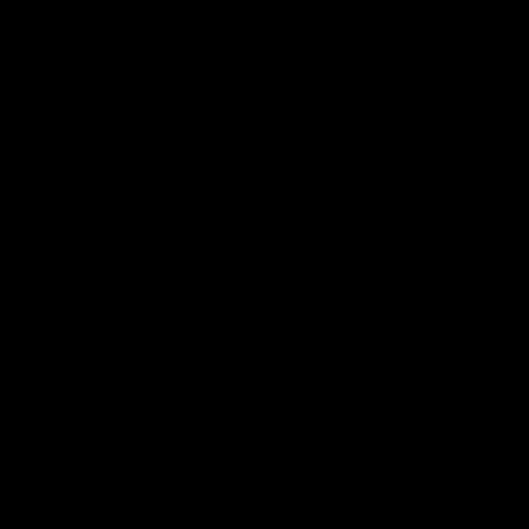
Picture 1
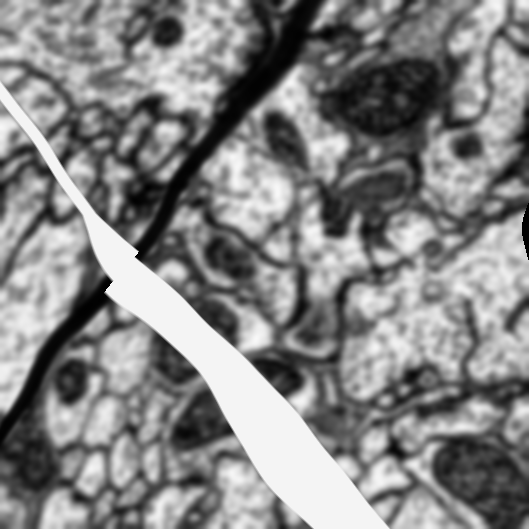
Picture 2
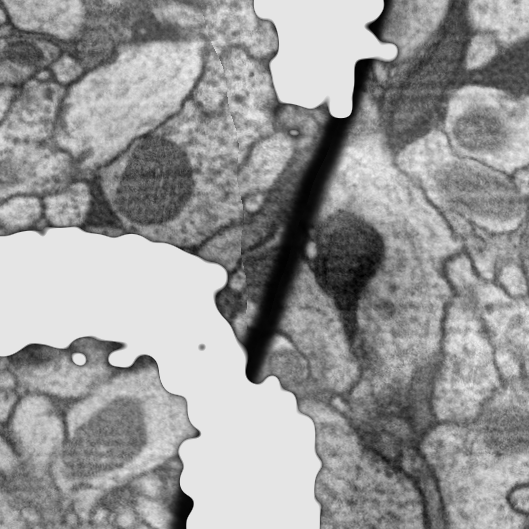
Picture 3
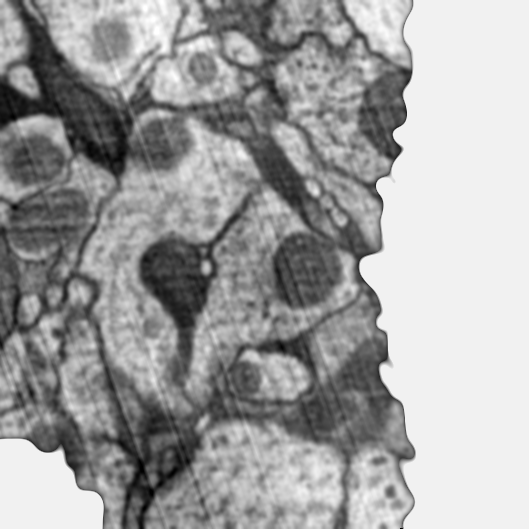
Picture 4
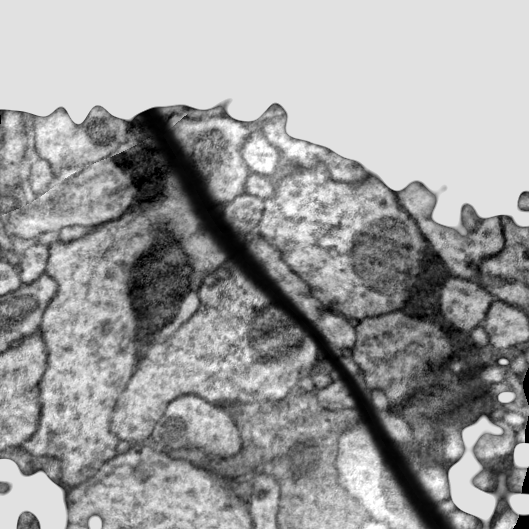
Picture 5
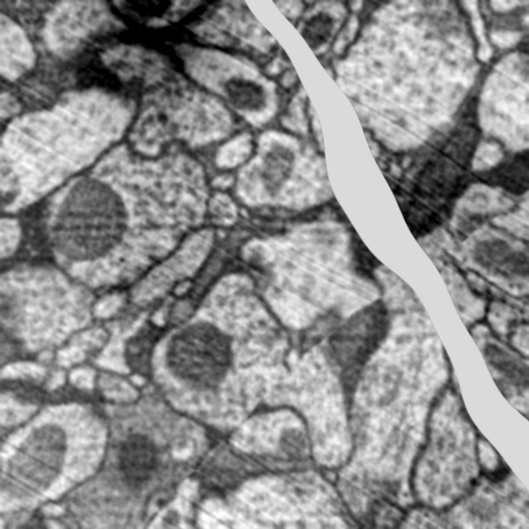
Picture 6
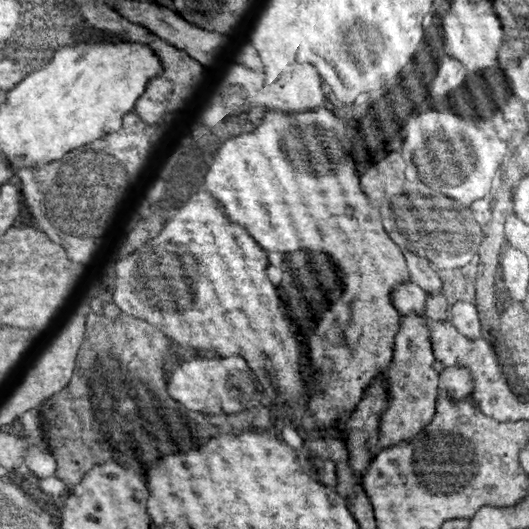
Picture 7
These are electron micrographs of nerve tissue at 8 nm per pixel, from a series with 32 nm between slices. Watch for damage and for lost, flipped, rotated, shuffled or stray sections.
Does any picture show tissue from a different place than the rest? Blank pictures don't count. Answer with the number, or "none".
2

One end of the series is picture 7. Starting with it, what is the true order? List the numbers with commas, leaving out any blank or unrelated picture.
7, 4, 3, 6, 5

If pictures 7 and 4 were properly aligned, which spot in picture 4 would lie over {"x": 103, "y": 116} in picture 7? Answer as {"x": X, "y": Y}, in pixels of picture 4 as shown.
{"x": 383, "y": 39}

